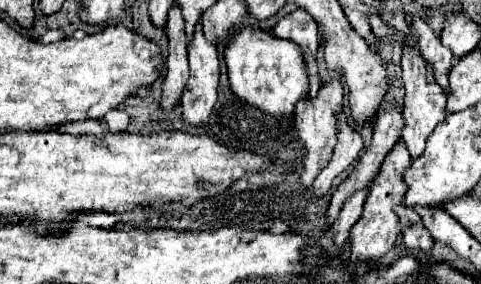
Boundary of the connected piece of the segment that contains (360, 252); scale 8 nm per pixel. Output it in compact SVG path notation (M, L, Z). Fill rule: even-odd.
M400 141L392 147L390 155L386 155L380 173L376 175L376 179L370 185L370 193L366 197L364 203L364 211L360 215L360 219L354 223L354 227L350 229L350 263L370 263L370 267L374 267L380 257L384 253L388 253L398 235L400 235L400 223L398 223L398 215L394 213L394 207L402 203L404 193L406 193L406 183L404 183L404 171L410 167L410 153L406 149L406 145Z

